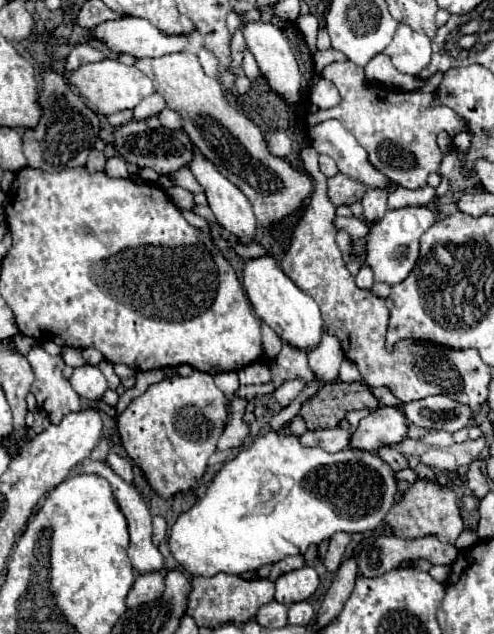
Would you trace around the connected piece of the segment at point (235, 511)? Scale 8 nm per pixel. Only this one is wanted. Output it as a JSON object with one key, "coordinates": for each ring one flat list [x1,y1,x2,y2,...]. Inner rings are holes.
{"coordinates":[[267,431,265,435,261,435,259,439,255,439,249,447,241,449,235,459,227,461,223,465,223,469,219,471,219,475,215,475,213,483,207,487,207,493,203,499,199,499,187,513,181,513,179,519,173,525,171,531,171,553,177,559,177,563,189,571,191,575,203,575,203,577,215,577,219,573,227,573,227,575,239,575,245,571,255,571,263,565,273,565,285,557,291,555,303,555,309,545,319,545,323,541,327,541,331,535,345,531,345,533,363,533,363,531,371,531,375,529,383,517,387,515,387,511,391,509,391,505,395,503,395,493,397,493,397,481,393,475,393,469,383,463,375,453,369,451,361,451,361,449,343,449,339,453,327,453,321,447,303,447,299,443,299,437,295,435,285,435,285,433,277,433,277,431]]}

